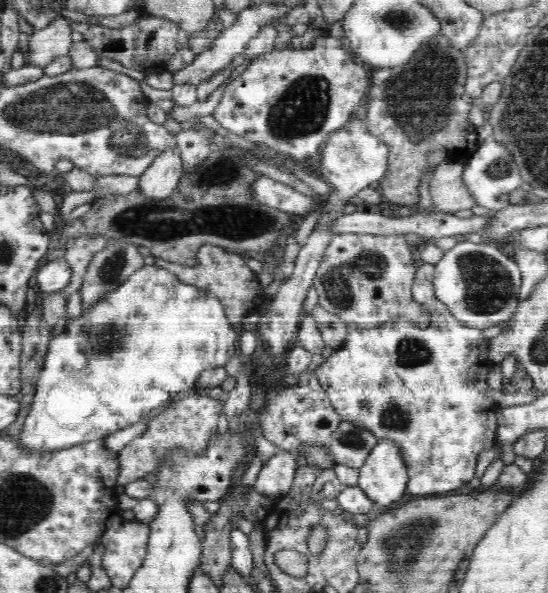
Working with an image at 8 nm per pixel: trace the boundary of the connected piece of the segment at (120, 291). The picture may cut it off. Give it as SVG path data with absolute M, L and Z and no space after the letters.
M155 263L144 264L139 267L139 270L129 274L127 280L118 284L115 288L100 294L95 299L95 302L83 308L79 315L76 315L67 323L65 330L61 334L51 336L35 381L35 392L33 393L29 412L25 416L19 438L30 447L33 447L33 449L58 449L80 442L89 442L91 439L107 437L109 434L121 430L129 424L136 423L141 416L149 414L153 408L164 405L171 398L171 394L177 394L177 392L196 387L198 378L205 369L224 366L229 358L239 356L239 350L235 348L235 343L238 342L239 338L237 338L237 334L233 330L230 318L225 314L223 303L211 289L198 287L191 283L179 282L173 274Z

